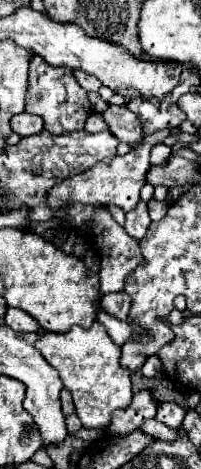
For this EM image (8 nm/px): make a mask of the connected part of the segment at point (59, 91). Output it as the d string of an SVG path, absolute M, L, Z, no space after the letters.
M35 55L29 63L29 89L25 111L39 115L47 131L61 135L65 131L81 131L93 109L87 101L87 93L83 91L83 87L79 87L69 67L51 67L45 59L39 59Z

